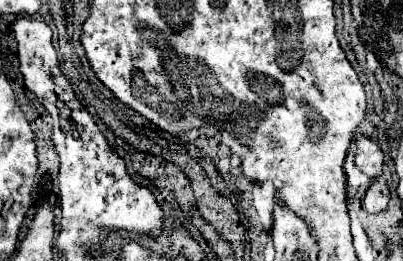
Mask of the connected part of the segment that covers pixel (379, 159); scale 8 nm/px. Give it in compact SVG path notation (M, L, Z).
M359 136L355 140L355 166L367 174L369 178L377 178L381 176L381 168L383 168L383 152L381 148L367 136Z

